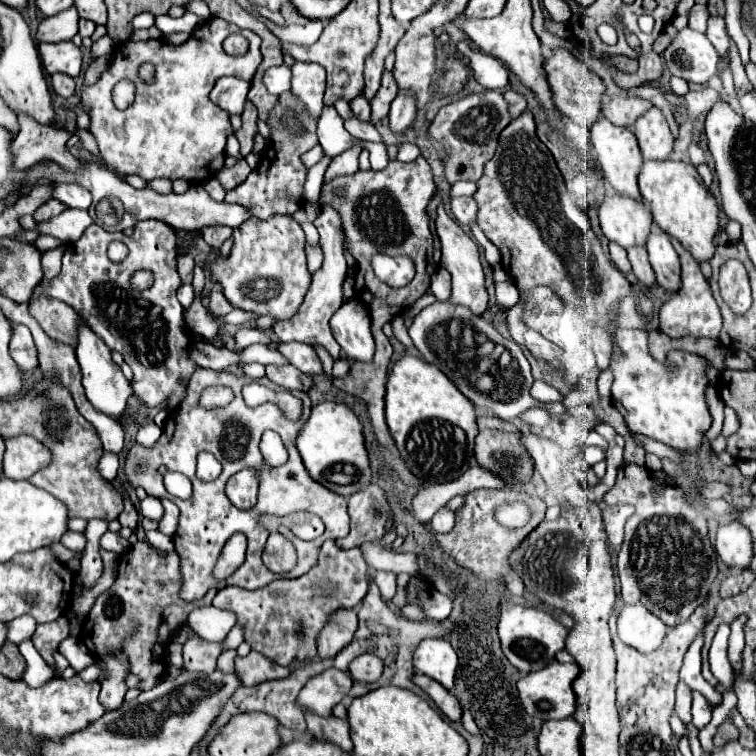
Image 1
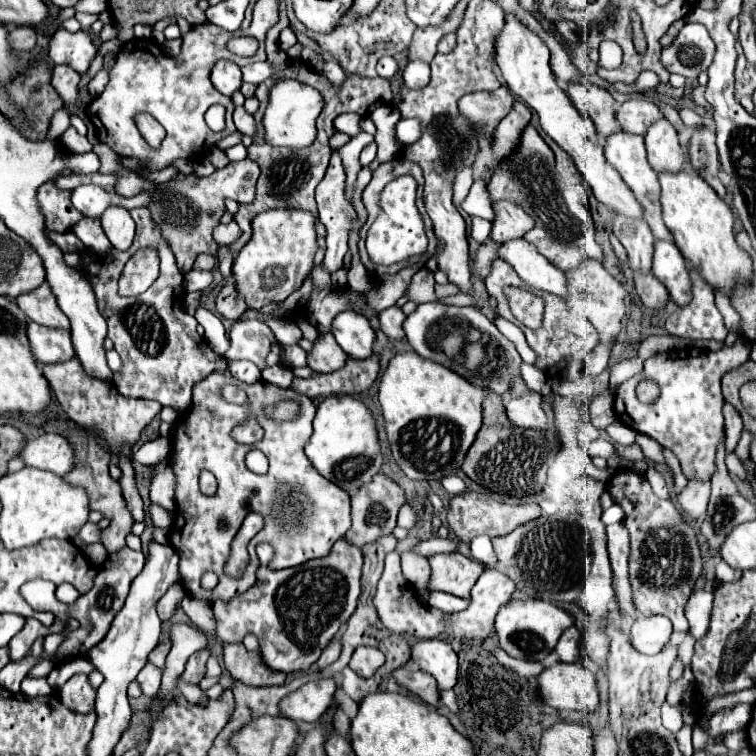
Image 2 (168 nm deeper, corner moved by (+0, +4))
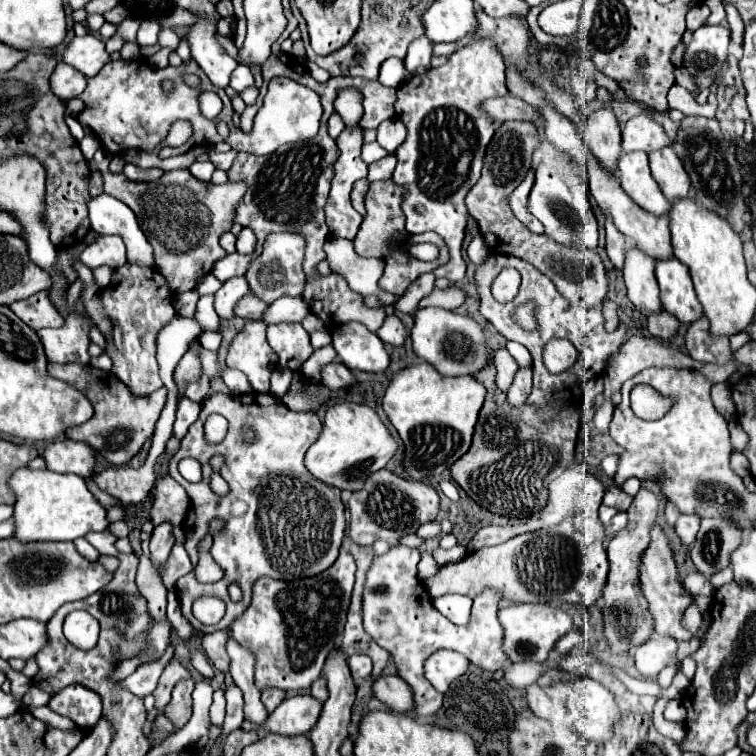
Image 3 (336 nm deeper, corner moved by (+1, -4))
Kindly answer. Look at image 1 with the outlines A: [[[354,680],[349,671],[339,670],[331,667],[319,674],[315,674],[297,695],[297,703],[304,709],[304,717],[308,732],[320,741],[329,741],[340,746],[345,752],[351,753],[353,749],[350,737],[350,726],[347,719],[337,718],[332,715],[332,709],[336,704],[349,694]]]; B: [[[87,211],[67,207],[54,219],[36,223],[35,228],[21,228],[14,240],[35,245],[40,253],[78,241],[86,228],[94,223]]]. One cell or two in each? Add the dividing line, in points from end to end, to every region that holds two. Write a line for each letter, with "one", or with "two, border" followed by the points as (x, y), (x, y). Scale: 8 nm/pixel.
A: two, border (304, 709), (310, 709), (319, 715), (331, 715)
B: two, border (62, 243), (52, 235), (41, 235), (34, 244)

